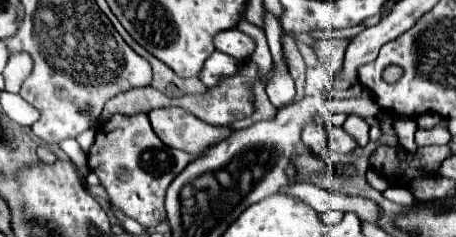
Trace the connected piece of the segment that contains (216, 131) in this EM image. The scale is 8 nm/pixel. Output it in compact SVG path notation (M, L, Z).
M179 107L153 109L149 111L149 121L157 137L167 147L187 153L199 153L207 145L219 143L231 135L227 127L211 127Z

